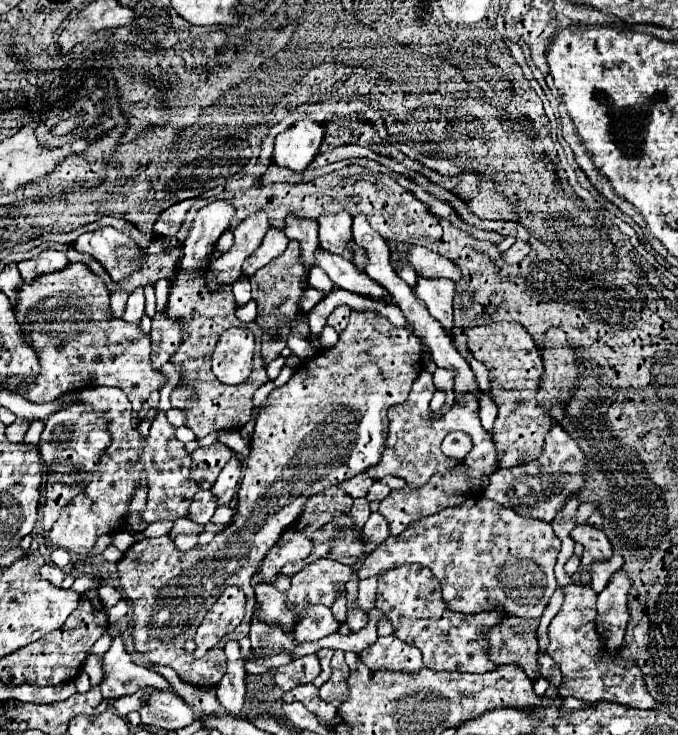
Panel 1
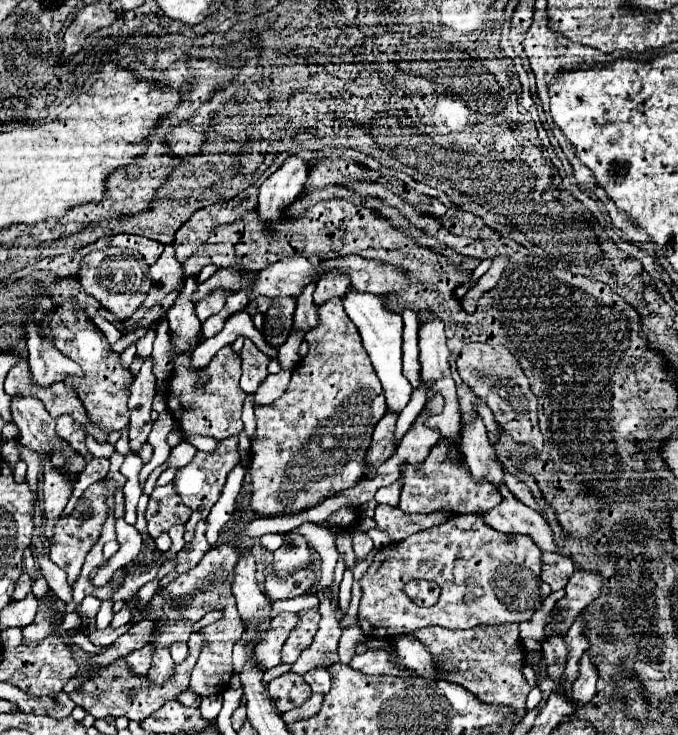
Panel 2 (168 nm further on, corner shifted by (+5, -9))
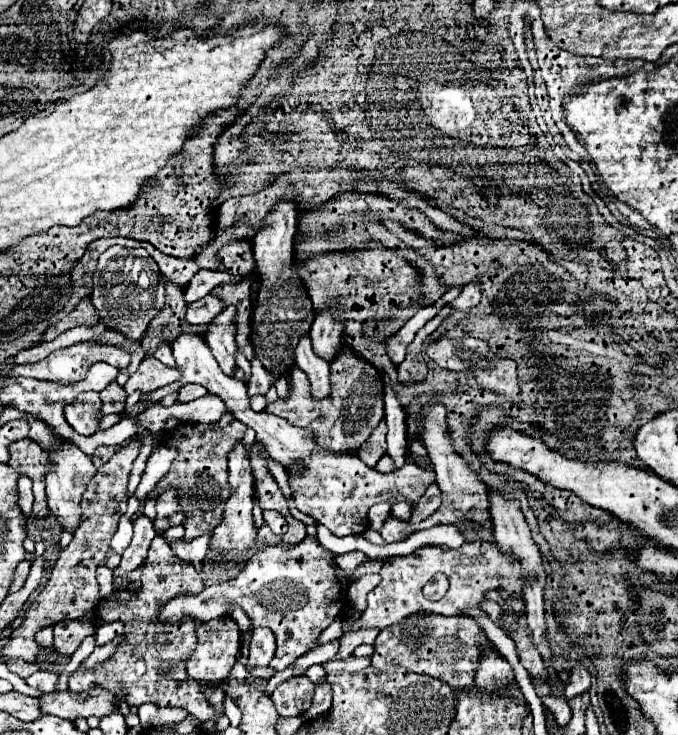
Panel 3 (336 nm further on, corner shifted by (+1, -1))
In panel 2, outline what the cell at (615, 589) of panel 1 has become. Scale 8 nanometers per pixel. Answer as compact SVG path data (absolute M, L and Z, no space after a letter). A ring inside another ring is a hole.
M585 652L581 658L579 678L573 682L571 688L571 698L575 698L579 708L591 702L591 698L595 696L595 684L597 684L597 670L589 658L589 652Z

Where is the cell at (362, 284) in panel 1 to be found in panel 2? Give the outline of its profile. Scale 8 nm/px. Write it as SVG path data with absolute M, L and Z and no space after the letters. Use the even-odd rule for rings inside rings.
M349 290L345 300L345 314L353 320L361 334L361 342L371 358L371 364L375 366L375 374L379 376L387 400L387 412L391 414L401 414L401 410L407 406L411 398L411 384L407 378L401 374L401 334L403 334L403 320L399 314L389 312L383 296L375 294L359 294L355 290Z

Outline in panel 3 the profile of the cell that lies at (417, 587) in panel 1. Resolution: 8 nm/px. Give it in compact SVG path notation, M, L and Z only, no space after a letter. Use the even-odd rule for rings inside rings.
M435 574L425 586L423 586L423 594L427 598L443 598L445 592L449 588L449 580L445 574Z

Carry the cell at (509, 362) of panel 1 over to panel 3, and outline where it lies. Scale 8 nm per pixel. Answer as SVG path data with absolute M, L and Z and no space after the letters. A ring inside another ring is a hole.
M441 338L435 340L427 346L427 354L431 360L435 360L441 368L449 370L459 370L459 372L469 372L477 378L479 388L491 390L495 394L501 394L505 398L511 398L513 404L521 402L521 388L519 388L519 378L517 378L517 362L513 358L501 358L493 350L489 350L489 344L477 338L459 338L459 340L449 340Z

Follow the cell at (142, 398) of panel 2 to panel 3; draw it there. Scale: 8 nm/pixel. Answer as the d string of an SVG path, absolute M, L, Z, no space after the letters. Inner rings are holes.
M133 436L127 440L125 446L121 446L109 462L105 462L97 474L91 478L83 500L81 500L81 522L73 532L73 540L67 548L61 550L59 560L51 572L51 578L47 580L45 588L41 590L39 596L35 596L33 604L27 608L23 622L13 630L11 642L3 648L3 658L21 658L21 660L31 660L37 656L35 652L35 632L43 626L49 626L53 622L61 622L65 618L75 620L85 612L91 612L95 608L95 602L101 598L99 596L99 586L95 580L95 570L97 566L105 560L107 550L109 550L109 540L113 538L117 530L117 522L121 514L127 510L127 482L129 482L129 472L133 460L139 456L143 446L143 440L139 436Z

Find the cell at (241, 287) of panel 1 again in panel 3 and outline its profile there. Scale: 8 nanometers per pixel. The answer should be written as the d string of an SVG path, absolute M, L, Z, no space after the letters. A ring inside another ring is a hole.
M147 356L139 370L127 380L125 390L127 394L131 394L133 390L141 390L141 392L153 392L157 388L163 388L171 382L177 382L181 378L181 370L179 366L165 366L159 360L155 360L153 356Z

